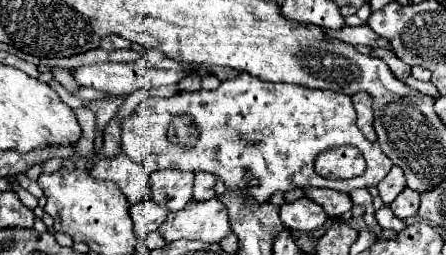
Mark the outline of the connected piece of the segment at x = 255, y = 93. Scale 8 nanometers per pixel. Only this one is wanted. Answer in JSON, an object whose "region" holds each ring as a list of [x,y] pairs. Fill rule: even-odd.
{"region":[[[250,73],[226,79],[218,89],[176,93],[170,99],[148,97],[130,117],[122,121],[124,153],[146,167],[148,173],[158,169],[208,171],[226,181],[230,189],[244,189],[252,179],[256,185],[250,195],[256,201],[268,201],[274,191],[296,187],[326,187],[350,193],[358,187],[378,185],[390,171],[392,161],[382,153],[378,141],[368,141],[354,123],[356,111],[352,99],[344,93],[310,89],[290,83],[262,81]],[[184,115],[198,131],[192,147],[174,143],[168,135],[172,119]],[[356,145],[366,159],[366,171],[356,179],[324,179],[314,171],[314,159],[330,147]]]}

